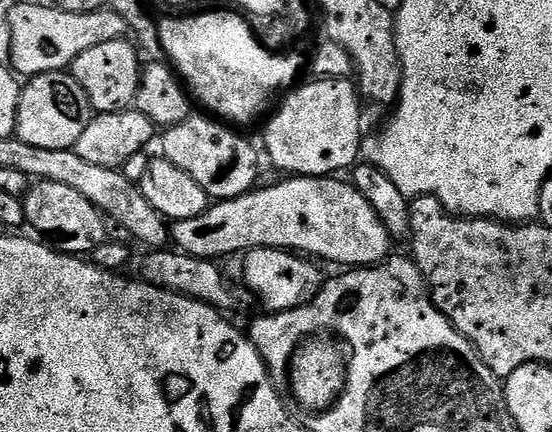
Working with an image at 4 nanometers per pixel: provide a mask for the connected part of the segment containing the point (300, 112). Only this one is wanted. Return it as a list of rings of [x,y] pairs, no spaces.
[[[316,78],[311,81],[313,84],[308,84],[305,88],[297,87],[296,93],[293,96],[288,96],[280,104],[280,109],[273,114],[272,117],[267,117],[268,125],[264,128],[264,148],[268,151],[268,160],[276,168],[281,168],[281,173],[291,174],[292,176],[323,176],[325,178],[335,177],[340,174],[340,171],[351,169],[353,165],[361,159],[362,156],[362,135],[360,136],[360,104],[361,99],[358,97],[358,89],[351,79],[345,78],[342,80],[330,80],[327,78]]]

